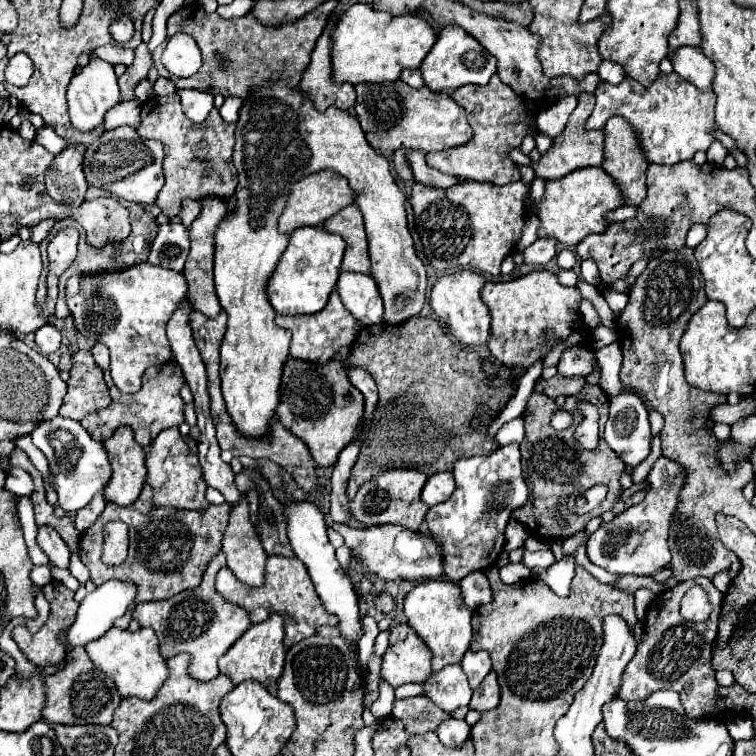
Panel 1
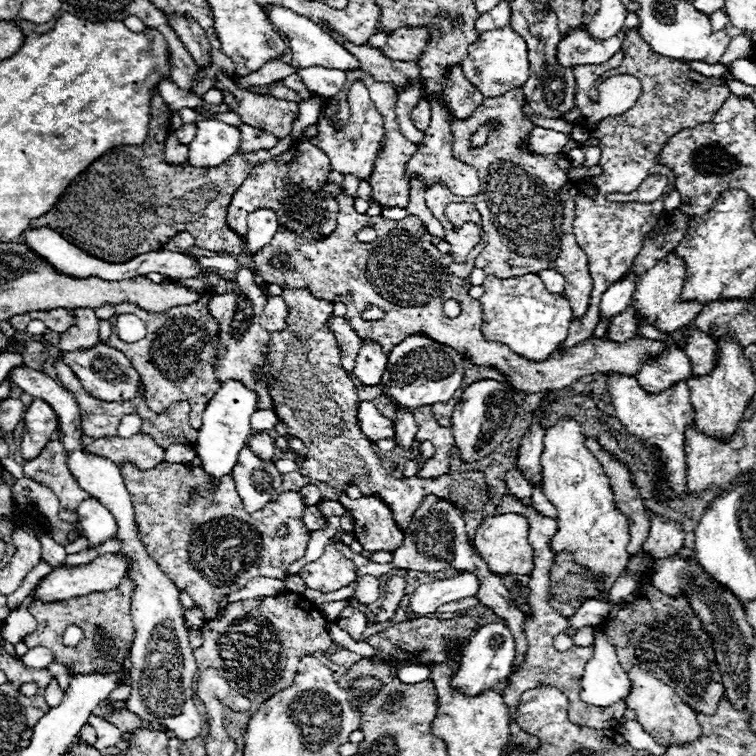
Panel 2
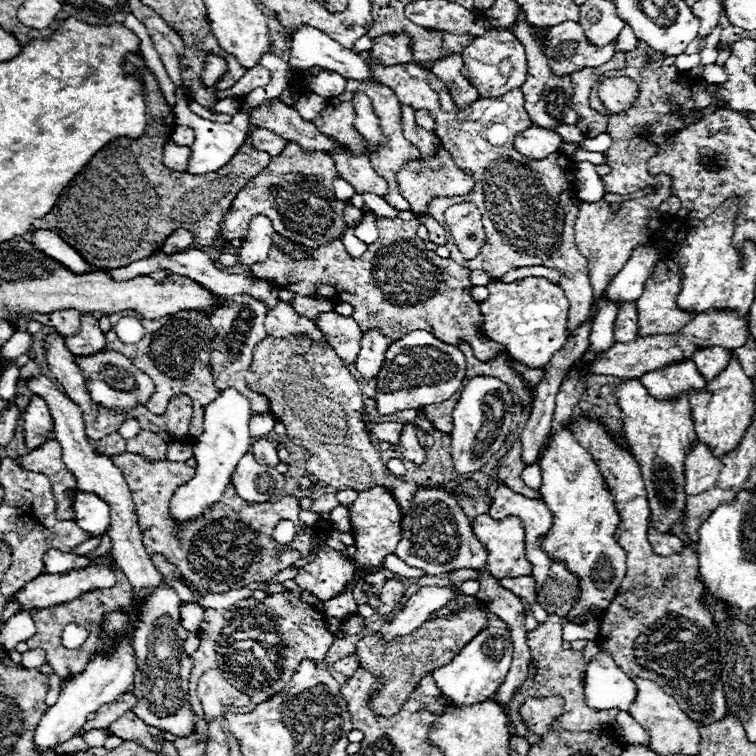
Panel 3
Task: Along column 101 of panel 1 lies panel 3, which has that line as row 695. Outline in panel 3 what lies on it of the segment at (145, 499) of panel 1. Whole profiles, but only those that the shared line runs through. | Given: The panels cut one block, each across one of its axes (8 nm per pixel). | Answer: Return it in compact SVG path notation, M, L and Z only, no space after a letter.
M550 614L548 622L540 624L536 630L532 630L528 634L528 648L532 654L532 662L530 662L530 670L528 670L528 678L526 682L520 686L520 690L514 694L514 700L510 704L510 720L512 726L516 728L516 732L520 736L524 736L530 744L538 744L540 736L538 734L530 734L528 726L522 722L520 718L520 706L526 698L536 696L536 698L544 698L544 696L562 696L564 700L564 712L560 718L554 720L552 728L556 732L584 732L584 730L602 730L608 728L610 724L614 724L614 718L618 714L618 710L594 710L586 704L582 686L580 686L580 674L586 670L586 660L584 660L584 652L582 650L562 650L562 640L560 640L560 630L562 630L562 622L558 616Z

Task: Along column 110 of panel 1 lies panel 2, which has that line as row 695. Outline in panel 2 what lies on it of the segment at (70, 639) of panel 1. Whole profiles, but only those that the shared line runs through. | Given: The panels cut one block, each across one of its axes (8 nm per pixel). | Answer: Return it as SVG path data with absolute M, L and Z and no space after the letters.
M598 628L594 634L594 654L580 678L580 698L594 706L612 706L626 698L632 688L628 674L618 662L616 648L612 646L606 628Z

